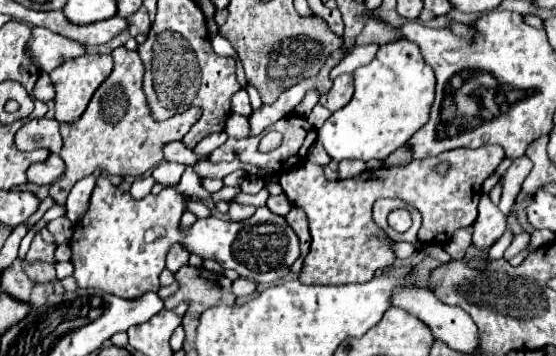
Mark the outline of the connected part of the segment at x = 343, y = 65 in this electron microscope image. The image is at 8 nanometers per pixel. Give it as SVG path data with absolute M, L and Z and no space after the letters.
M368 43L368 45L362 45L362 47L354 47L352 53L348 53L348 55L332 69L332 79L338 77L338 75L342 75L342 73L354 73L358 67L368 65L368 63L374 59L374 55L376 55L378 49L380 49L378 43Z

